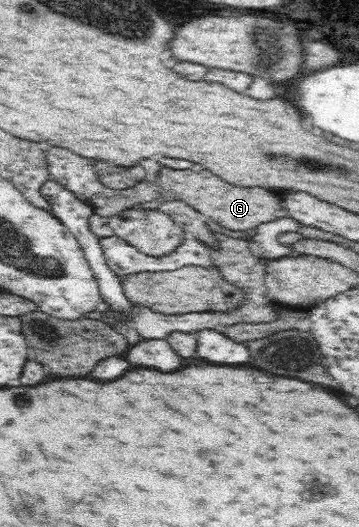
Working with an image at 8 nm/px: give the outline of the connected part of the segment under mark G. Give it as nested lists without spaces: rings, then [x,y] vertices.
[[[169,168],[157,170],[153,181],[144,178],[130,188],[119,189],[117,195],[106,197],[103,206],[98,206],[93,211],[101,217],[109,218],[109,216],[116,215],[125,209],[133,208],[140,202],[157,200],[166,194],[174,194],[174,198],[190,205],[207,219],[218,222],[220,226],[224,226],[228,230],[236,230],[236,232],[253,229],[259,224],[274,221],[278,218],[278,212],[282,212],[282,208],[278,208],[278,198],[264,188],[256,188],[256,186],[244,188],[244,186],[233,185],[210,174],[210,171],[200,171],[200,174],[196,174],[191,169],[174,170]]]

